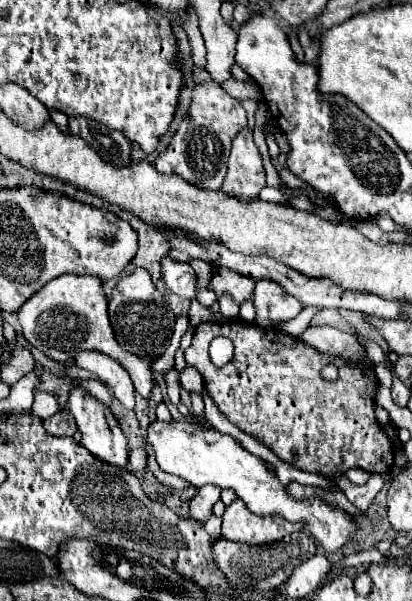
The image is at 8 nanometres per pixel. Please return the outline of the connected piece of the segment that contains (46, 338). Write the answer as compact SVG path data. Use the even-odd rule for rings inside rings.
M60 275L48 281L36 295L32 295L18 311L20 325L24 329L24 337L28 343L46 353L46 357L66 363L76 357L78 351L100 351L116 359L130 375L134 389L148 399L152 389L150 363L152 359L142 359L140 355L132 355L116 343L114 331L108 319L108 301L102 289L102 281L94 275Z

